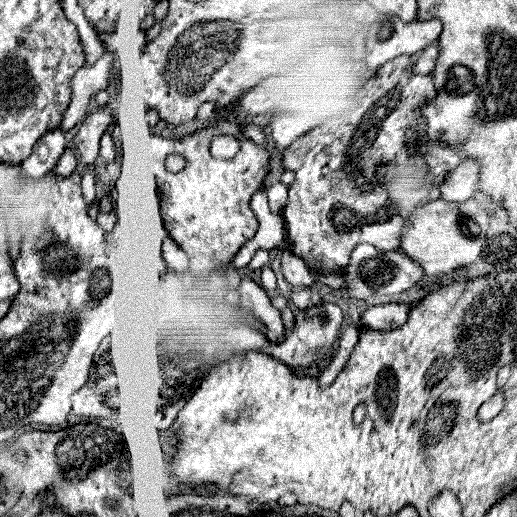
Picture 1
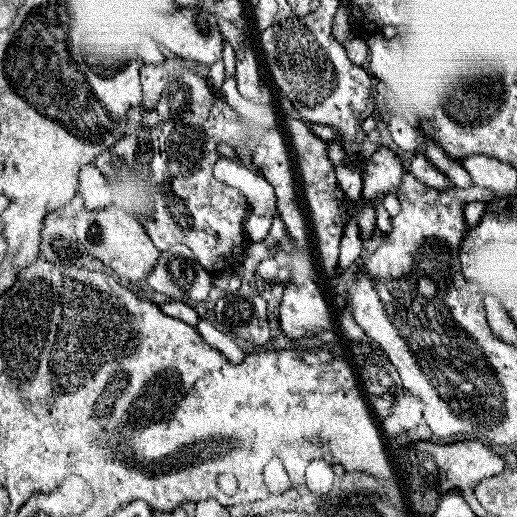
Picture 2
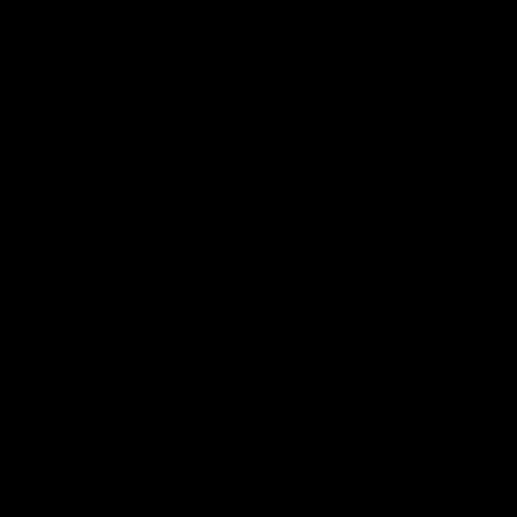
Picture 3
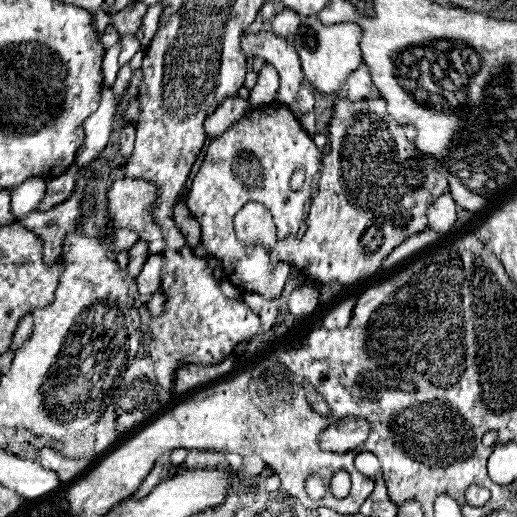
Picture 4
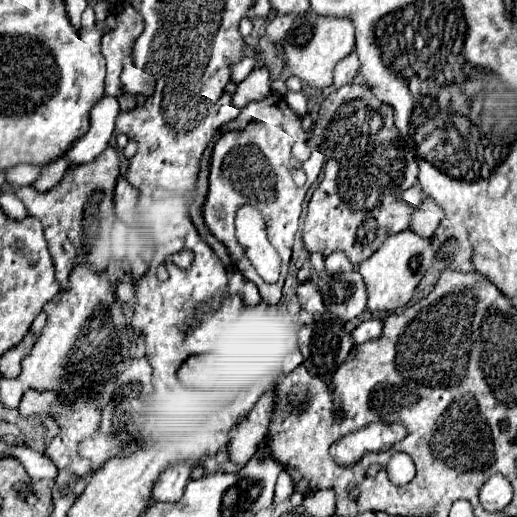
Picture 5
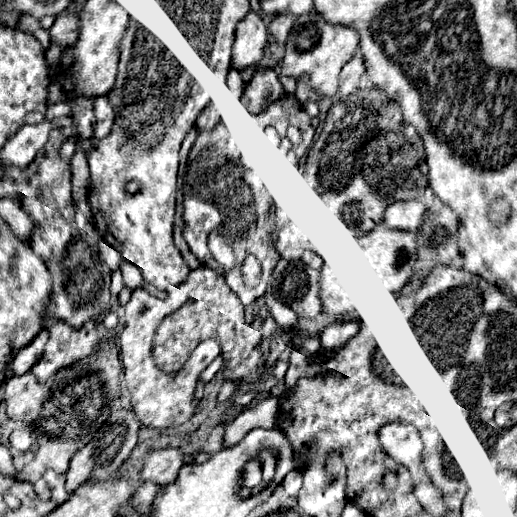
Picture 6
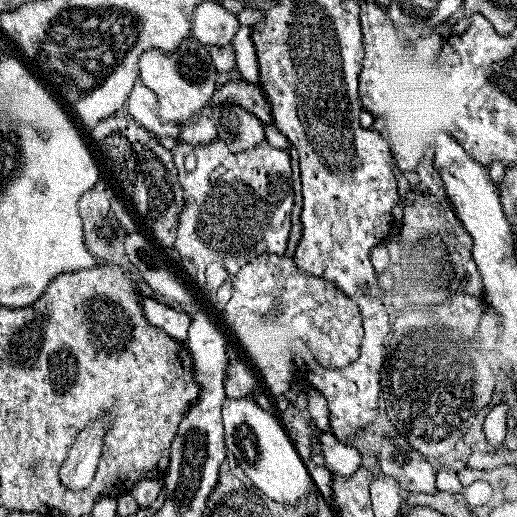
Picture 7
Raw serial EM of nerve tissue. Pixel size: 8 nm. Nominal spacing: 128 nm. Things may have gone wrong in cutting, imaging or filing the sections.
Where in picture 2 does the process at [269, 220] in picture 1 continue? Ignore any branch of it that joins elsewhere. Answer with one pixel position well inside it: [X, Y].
[255, 225]

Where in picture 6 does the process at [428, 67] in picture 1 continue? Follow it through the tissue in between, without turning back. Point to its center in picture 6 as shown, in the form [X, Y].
[354, 70]

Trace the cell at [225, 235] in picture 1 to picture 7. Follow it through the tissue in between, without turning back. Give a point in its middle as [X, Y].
[225, 218]

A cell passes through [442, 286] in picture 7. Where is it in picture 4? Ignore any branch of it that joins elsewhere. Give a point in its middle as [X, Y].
[86, 209]

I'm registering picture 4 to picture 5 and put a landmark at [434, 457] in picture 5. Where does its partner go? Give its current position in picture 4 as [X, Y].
[419, 447]

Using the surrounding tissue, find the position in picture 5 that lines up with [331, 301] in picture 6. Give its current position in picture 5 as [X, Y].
[366, 301]

